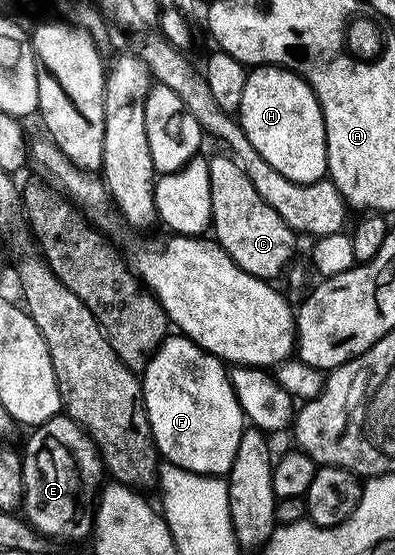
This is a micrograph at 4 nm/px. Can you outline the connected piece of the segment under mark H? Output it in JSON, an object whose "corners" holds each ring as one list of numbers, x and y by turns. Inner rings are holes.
{"corners":[[258,66,247,71,244,82,244,94,240,94,240,106,236,119,242,125,244,134,248,134,248,142,256,146,256,154,272,166,284,178,301,184,311,184,323,179,326,171,326,123,320,102,313,90,306,85,301,76,277,66]]}

